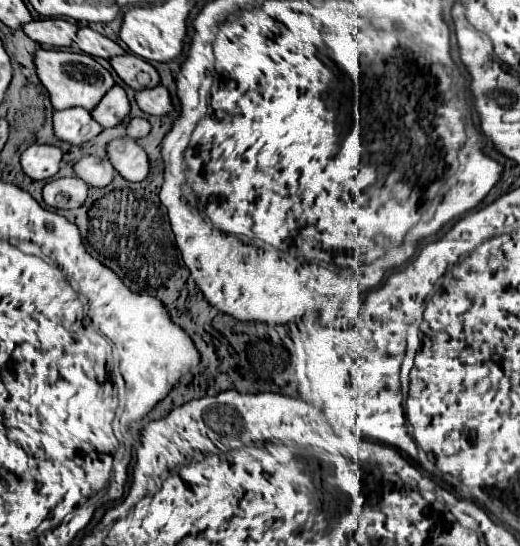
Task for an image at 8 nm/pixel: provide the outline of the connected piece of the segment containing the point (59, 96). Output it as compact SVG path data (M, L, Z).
M39 48L35 56L35 68L43 88L49 92L49 100L55 110L65 110L73 106L91 110L105 96L105 92L115 84L113 76L99 62L95 62L89 54L83 52Z

